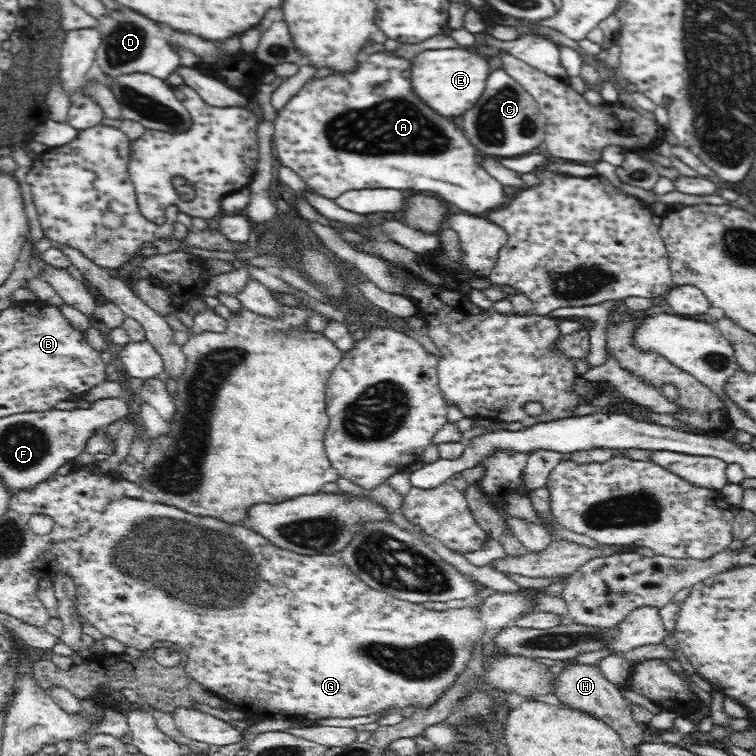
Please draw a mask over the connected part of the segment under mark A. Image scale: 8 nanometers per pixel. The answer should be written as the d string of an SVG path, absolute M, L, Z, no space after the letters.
M378 51L372 55L364 56L357 64L355 70L347 72L346 75L333 75L324 77L314 77L309 80L301 88L296 96L292 96L285 104L284 108L278 109L276 114L276 134L272 138L272 142L276 144L278 156L283 162L283 166L287 166L297 172L306 184L310 184L318 195L336 200L338 196L342 196L348 190L374 190L378 188L392 188L396 190L410 190L424 193L438 193L436 197L444 199L446 203L454 208L466 212L470 215L482 216L484 212L490 208L496 208L505 203L503 185L495 178L492 178L479 163L481 155L477 152L476 147L468 142L468 138L464 136L462 128L446 118L440 116L438 112L432 112L432 108L428 108L428 104L424 104L422 100L416 100L416 96L412 96L412 88L408 88L408 68L412 66L412 61L402 55L396 55L392 51Z

